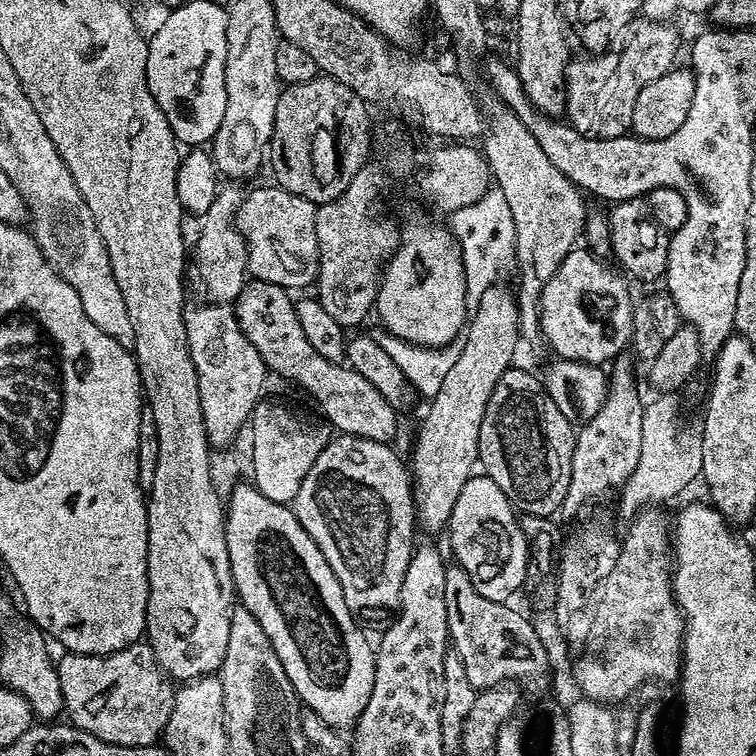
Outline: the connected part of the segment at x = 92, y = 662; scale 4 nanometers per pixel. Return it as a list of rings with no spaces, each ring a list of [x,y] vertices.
[[[137,642],[105,656],[84,656],[68,652],[55,665],[64,695],[63,711],[75,727],[118,746],[146,746],[157,743],[164,735],[174,699],[174,684],[161,668],[154,650],[146,642]]]

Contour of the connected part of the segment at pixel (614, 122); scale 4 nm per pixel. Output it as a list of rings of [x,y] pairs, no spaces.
[[[637,18],[625,26],[618,46],[599,54],[588,54],[585,60],[569,59],[566,70],[566,120],[588,138],[614,138],[625,135],[632,127],[634,102],[642,86],[662,78],[677,63],[680,36],[671,23]]]

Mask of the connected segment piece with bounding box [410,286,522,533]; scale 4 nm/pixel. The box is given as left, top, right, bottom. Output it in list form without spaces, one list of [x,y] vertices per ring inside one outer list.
[[[493,286],[486,294],[475,301],[474,311],[466,324],[464,345],[456,352],[454,366],[450,366],[450,374],[442,381],[438,394],[430,398],[432,404],[424,421],[420,424],[420,433],[416,436],[416,445],[412,448],[412,464],[410,460],[410,479],[416,501],[416,519],[421,529],[428,532],[443,533],[448,527],[448,519],[454,510],[454,502],[458,502],[458,494],[462,494],[462,486],[473,479],[472,467],[477,467],[478,430],[482,426],[482,418],[486,414],[486,406],[490,402],[490,394],[498,386],[498,378],[507,368],[513,367],[516,356],[516,343],[521,343],[520,327],[518,326],[518,306],[515,295],[501,286]]]

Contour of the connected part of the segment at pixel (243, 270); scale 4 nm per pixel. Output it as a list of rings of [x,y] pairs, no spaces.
[[[221,187],[213,205],[202,215],[204,225],[196,240],[196,276],[204,287],[205,301],[213,304],[231,305],[240,296],[240,291],[250,279],[248,270],[248,247],[236,228],[236,212],[240,209],[242,192],[239,187]]]

